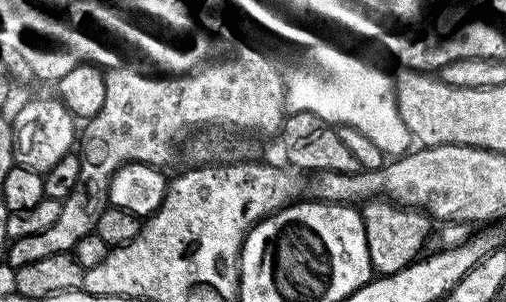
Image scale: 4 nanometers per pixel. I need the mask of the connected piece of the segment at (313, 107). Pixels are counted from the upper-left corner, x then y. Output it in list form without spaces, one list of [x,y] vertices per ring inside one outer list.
[[[318,43],[305,53],[303,65],[285,74],[284,86],[290,113],[311,113],[335,127],[355,129],[391,158],[401,157],[411,148],[412,138],[400,119],[392,77],[354,53]]]

